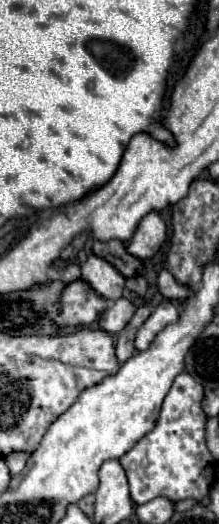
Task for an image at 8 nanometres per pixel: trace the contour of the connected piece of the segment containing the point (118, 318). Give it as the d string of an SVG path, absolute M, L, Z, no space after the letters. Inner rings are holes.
M126 297L116 299L114 305L110 305L110 307L102 313L102 317L100 317L100 327L102 327L104 331L110 331L110 333L120 333L120 331L126 327L126 323L132 319L134 309L136 309L136 307L134 307Z

